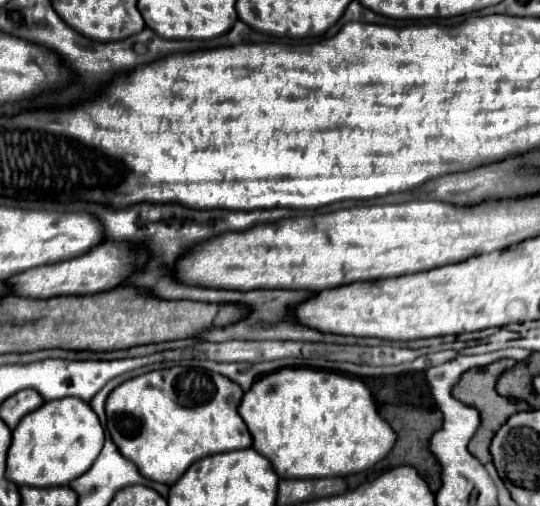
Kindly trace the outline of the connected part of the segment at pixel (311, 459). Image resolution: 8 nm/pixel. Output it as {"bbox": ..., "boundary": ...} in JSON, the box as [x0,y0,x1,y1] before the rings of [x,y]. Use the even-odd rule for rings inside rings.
{"bbox":[238,368,396,478],"boundary":[[[282,368],[256,380],[242,396],[238,414],[252,434],[252,448],[266,456],[280,478],[328,478],[368,470],[384,460],[396,442],[396,432],[380,418],[370,390],[356,378],[316,368]]]}

